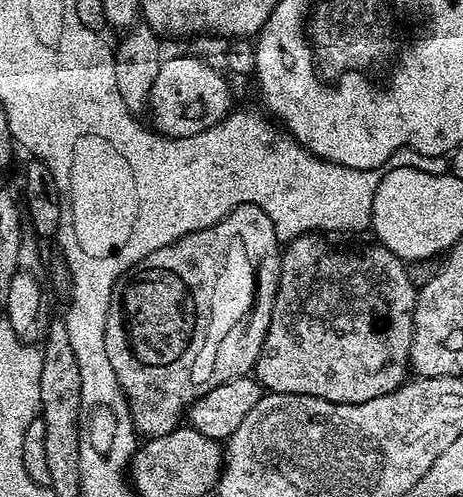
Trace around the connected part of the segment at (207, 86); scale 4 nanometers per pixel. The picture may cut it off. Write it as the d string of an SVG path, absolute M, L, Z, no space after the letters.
M163 57L148 103L153 129L167 138L196 136L196 132L204 132L217 122L223 122L232 109L230 86L221 78L222 74L198 58L183 57Z

